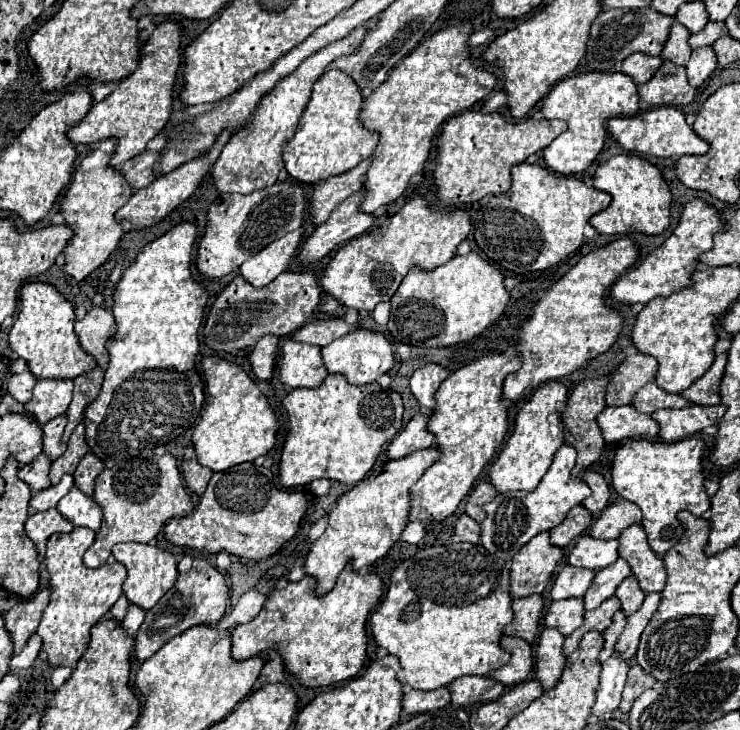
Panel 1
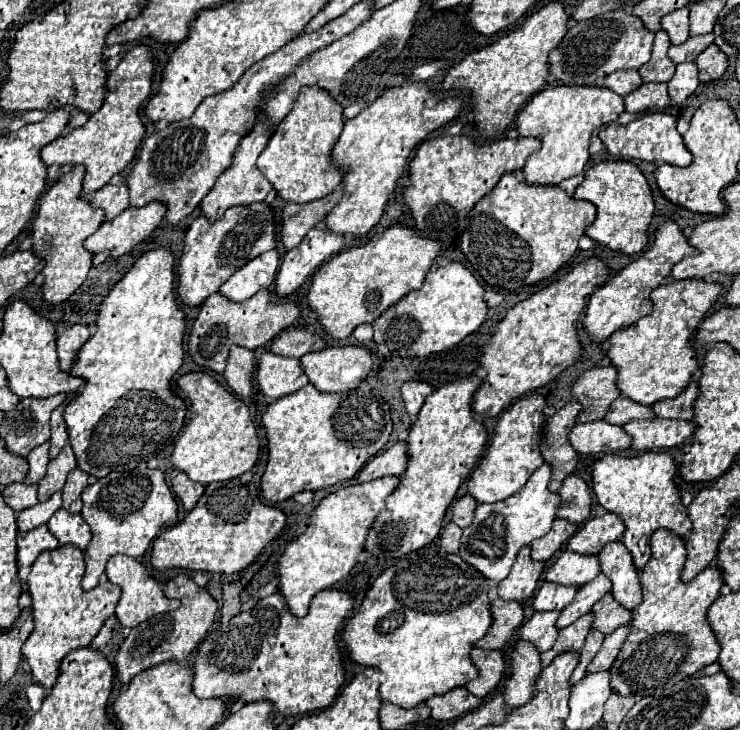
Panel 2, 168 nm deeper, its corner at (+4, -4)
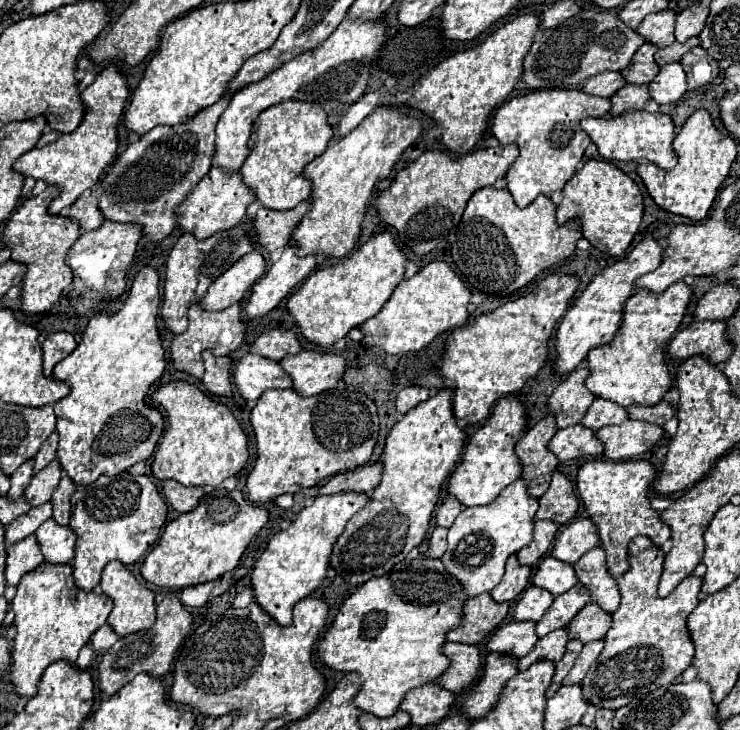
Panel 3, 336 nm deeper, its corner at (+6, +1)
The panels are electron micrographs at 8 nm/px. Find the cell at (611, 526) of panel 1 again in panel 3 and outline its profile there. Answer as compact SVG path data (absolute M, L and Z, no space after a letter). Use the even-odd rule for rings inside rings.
M576 518L560 528L552 556L560 558L562 562L574 564L582 554L586 554L598 544L600 544L598 526L590 518Z

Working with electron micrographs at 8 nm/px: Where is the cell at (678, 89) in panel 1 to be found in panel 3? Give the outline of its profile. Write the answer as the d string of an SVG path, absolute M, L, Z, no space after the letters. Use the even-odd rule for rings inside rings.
M626 84L610 100L612 100L610 114L618 116L618 114L622 114L626 110L640 110L640 108L644 108L644 104L650 100L650 92L648 92L646 84L642 84L642 86Z

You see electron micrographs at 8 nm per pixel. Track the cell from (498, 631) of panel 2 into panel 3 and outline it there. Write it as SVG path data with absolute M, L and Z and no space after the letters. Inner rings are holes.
M488 592L468 598L464 602L464 626L448 632L450 642L480 644L494 632L508 616L508 602L496 602Z

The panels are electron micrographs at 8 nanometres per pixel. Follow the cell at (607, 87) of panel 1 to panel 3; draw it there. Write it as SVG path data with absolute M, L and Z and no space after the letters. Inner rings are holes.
M554 88L516 96L494 112L492 134L500 144L504 140L520 146L520 156L506 174L508 190L520 208L528 206L538 194L550 196L554 190L564 188L590 144L590 136L580 128L580 120L588 116L604 118L604 114L610 112L610 106L610 98L584 94L574 88Z

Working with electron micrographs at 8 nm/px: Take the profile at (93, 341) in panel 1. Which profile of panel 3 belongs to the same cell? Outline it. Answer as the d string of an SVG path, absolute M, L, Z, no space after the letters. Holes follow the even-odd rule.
M70 332L50 334L50 336L44 340L44 344L42 344L42 352L44 352L44 374L46 374L46 376L52 376L54 366L56 366L62 358L66 358L74 348L76 348L74 334L70 334Z

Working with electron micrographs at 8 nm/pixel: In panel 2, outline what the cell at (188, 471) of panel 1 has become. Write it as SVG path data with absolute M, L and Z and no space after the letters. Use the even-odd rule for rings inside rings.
M176 473L174 479L172 479L172 491L174 491L176 497L180 499L184 511L192 511L192 509L194 509L194 505L196 505L198 499L202 497L204 489L206 489L204 485L190 481L190 479L188 479L186 475L182 475L182 473Z

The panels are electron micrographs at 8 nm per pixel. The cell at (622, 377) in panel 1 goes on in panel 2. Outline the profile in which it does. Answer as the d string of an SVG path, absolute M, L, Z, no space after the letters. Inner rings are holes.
M608 365L584 371L582 377L578 377L572 385L572 397L582 405L576 423L602 419L610 403L620 397L620 391L616 387L616 369Z

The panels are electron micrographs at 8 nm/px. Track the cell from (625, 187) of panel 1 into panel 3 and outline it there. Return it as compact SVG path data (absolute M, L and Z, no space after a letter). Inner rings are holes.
M588 160L582 170L578 170L564 186L564 200L558 206L558 224L564 224L570 218L580 218L582 224L582 234L584 238L596 246L598 250L610 254L610 256L624 256L638 226L642 220L642 210L644 210L644 200L642 200L642 192L636 186L636 182L624 174L620 168L616 168L612 162L608 160Z

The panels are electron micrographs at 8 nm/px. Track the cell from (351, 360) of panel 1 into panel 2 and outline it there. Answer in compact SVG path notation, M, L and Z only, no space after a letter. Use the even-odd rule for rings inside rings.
M328 347L300 359L308 381L322 393L354 389L372 369L372 359L362 347Z

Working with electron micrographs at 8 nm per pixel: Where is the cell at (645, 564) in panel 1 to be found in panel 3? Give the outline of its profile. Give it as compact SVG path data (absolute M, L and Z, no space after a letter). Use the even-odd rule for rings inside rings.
M602 546L592 548L574 564L574 568L578 580L590 588L592 602L598 602L606 612L616 612L622 596L618 590L618 580L608 572L606 550Z

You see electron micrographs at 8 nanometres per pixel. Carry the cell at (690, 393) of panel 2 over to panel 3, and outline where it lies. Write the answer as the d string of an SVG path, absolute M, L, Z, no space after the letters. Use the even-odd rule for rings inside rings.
M662 400L662 402L654 404L654 406L632 404L628 408L628 414L634 420L646 420L646 422L654 422L654 424L660 424L662 426L666 420L670 420L672 416L676 416L676 408L670 402Z

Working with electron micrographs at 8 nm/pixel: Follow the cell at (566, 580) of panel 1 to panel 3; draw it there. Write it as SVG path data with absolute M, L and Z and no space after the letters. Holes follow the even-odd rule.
M528 586L526 592L522 594L520 602L516 604L514 620L534 620L534 622L538 622L548 612L552 602L554 602L554 596L548 590L538 588L538 586Z

